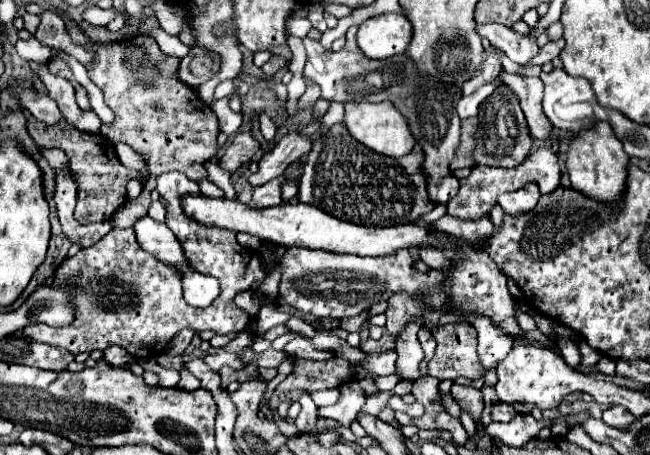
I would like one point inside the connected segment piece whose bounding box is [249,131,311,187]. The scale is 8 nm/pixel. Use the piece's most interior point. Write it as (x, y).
(293, 146)

